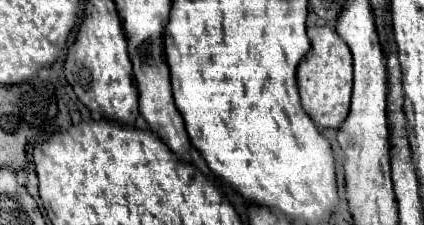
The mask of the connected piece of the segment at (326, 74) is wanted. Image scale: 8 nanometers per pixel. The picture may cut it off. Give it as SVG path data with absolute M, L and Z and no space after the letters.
M329 26L307 28L307 34L311 40L311 52L301 60L297 68L297 84L303 110L313 118L315 124L323 128L339 128L345 122L351 104L351 86L353 86L351 50Z

